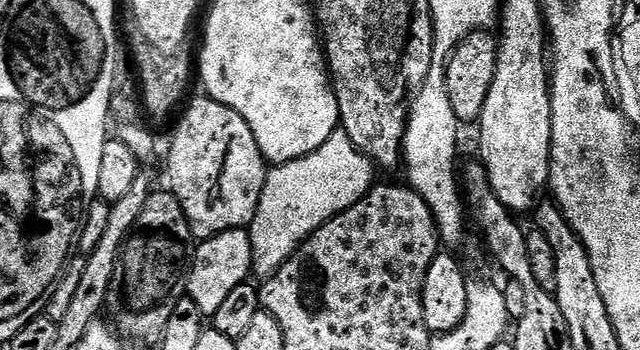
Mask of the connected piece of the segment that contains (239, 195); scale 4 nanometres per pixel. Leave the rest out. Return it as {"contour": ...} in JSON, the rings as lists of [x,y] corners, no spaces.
{"contour":[[[206,95],[193,97],[190,98],[191,106],[189,101],[182,110],[183,118],[171,137],[171,150],[167,153],[167,181],[171,184],[168,185],[169,191],[177,199],[187,221],[190,236],[206,239],[230,229],[250,226],[263,194],[263,184],[267,182],[269,165],[263,160],[263,153],[251,136],[250,127],[245,123],[245,119],[241,119],[241,115],[237,115],[237,111]]]}

